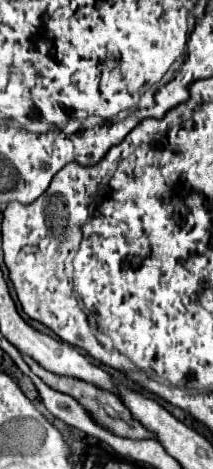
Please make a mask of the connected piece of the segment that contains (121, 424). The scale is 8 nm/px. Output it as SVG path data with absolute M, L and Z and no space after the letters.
M21 354L21 356L23 356L23 360L31 366L31 370L33 370L47 386L51 386L51 388L55 388L55 390L59 390L59 392L63 392L63 394L69 394L69 396L77 398L77 400L93 414L93 418L95 418L99 424L103 424L105 428L109 428L109 430L115 432L117 436L125 436L125 438L151 438L151 432L147 432L137 420L131 418L129 410L123 406L123 402L121 402L115 394L103 392L103 388L95 388L93 384L85 384L85 380L75 380L73 376L55 376L53 372L47 372L43 366L39 366L39 364L35 364L33 360L29 360L27 354Z

